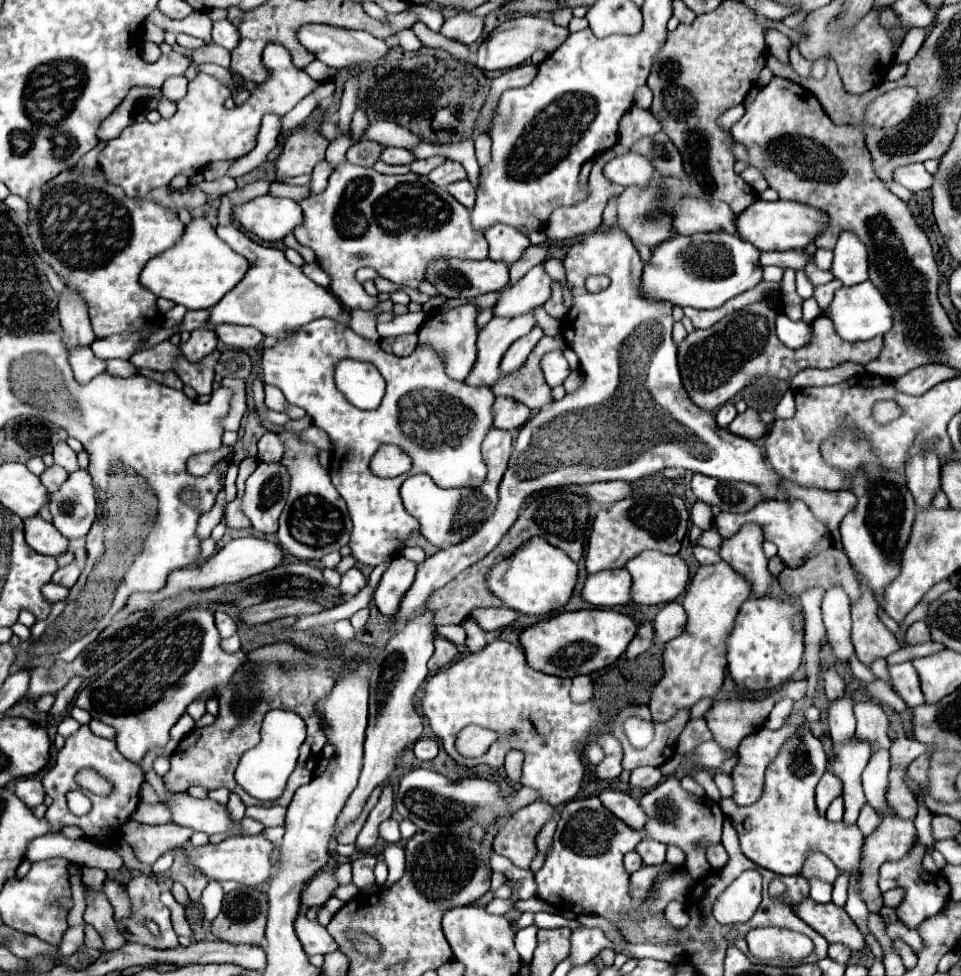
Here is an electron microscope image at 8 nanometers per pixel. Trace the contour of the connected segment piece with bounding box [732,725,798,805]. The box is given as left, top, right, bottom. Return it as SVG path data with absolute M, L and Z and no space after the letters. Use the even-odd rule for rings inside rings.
M782 725L780 729L760 729L742 739L740 763L732 773L738 805L752 805L758 801L764 789L764 771L776 759L780 747L798 733L798 725Z

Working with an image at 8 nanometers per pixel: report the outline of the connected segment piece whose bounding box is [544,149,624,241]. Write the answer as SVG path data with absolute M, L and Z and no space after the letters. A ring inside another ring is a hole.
M604 151L594 159L594 167L592 173L588 177L590 183L590 197L574 207L560 207L550 215L550 221L546 225L546 235L548 239L572 239L572 237L580 237L586 235L588 231L594 231L596 227L600 227L602 223L602 211L608 203L608 199L612 195L618 195L624 191L624 187L614 185L612 181L606 181L606 177L602 177L602 165L606 161L610 161L616 153Z

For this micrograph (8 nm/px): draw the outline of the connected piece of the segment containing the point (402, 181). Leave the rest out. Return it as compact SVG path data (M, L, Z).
M338 137L336 141L330 143L326 151L326 159L338 165L328 179L328 187L322 193L310 195L306 201L300 203L304 211L304 223L298 225L298 229L294 229L294 237L316 253L316 263L330 275L330 291L340 301L344 301L348 309L368 311L379 303L377 297L368 295L363 285L356 281L354 273L360 267L372 267L384 279L396 285L418 289L418 285L426 279L426 267L434 259L458 257L458 259L478 261L488 258L488 243L484 235L474 233L470 225L470 211L462 203L458 203L448 193L446 187L438 187L428 177L416 173L380 175L370 167L350 165L344 159L346 145L350 145L348 137Z

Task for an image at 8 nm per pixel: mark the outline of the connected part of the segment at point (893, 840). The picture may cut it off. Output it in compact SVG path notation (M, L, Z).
M892 811L892 815L882 815L880 827L872 835L866 837L866 857L862 857L862 873L856 873L856 875L858 875L860 885L862 885L860 897L870 912L879 913L883 907L882 893L878 886L880 865L886 861L906 857L912 851L912 847L916 845L916 841L918 841L918 835L916 835L914 821L904 821L894 811Z

